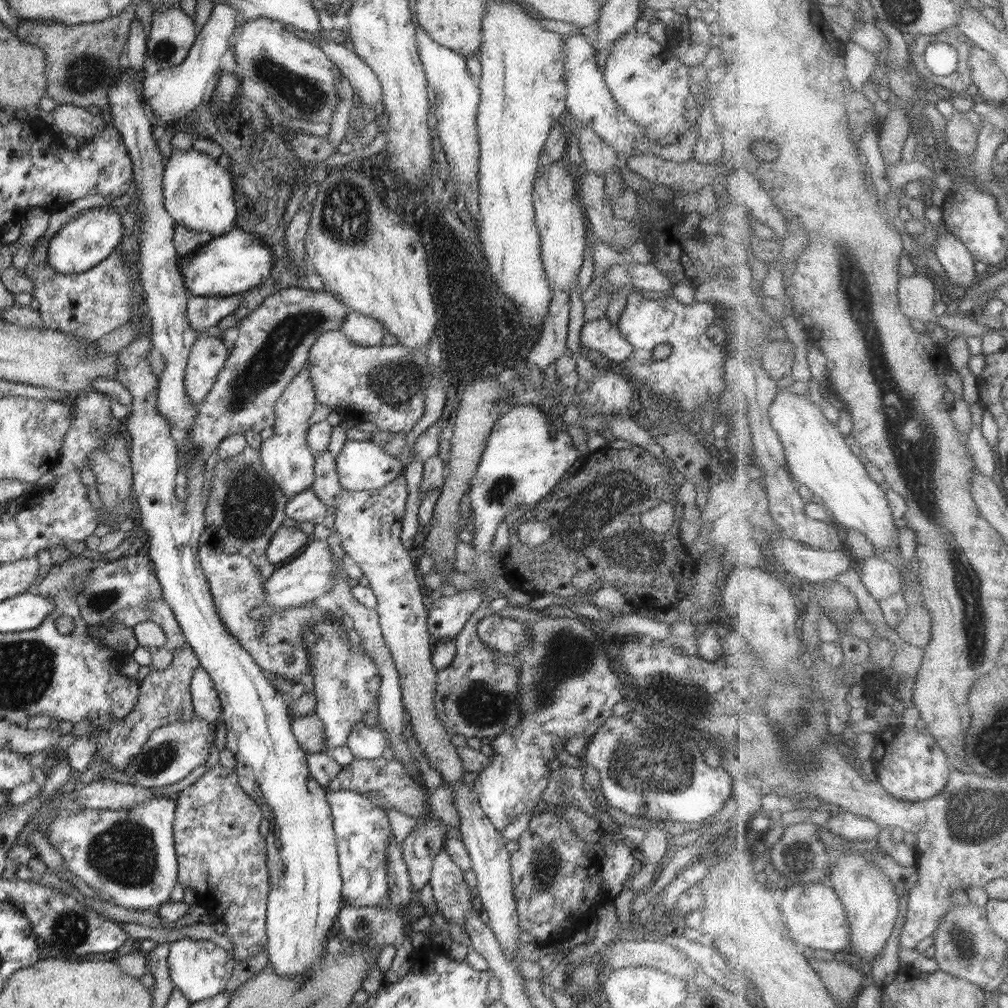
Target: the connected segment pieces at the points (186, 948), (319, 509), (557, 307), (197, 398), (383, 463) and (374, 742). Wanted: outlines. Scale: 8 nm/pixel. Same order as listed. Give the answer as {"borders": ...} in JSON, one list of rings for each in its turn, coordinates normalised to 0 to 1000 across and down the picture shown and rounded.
{"borders":[[[[183,930],[169,936],[166,955],[172,977],[180,982],[190,996],[220,985],[228,972],[234,952],[210,934]]],[[[302,485],[294,489],[283,502],[283,511],[294,518],[309,518],[317,520],[324,512],[324,502],[316,492],[309,485]]],[[[566,288],[552,289],[549,292],[535,336],[523,351],[527,364],[532,367],[540,367],[547,359],[556,355],[563,346],[565,291]]],[[[197,332],[184,365],[185,391],[196,403],[208,389],[227,353],[220,334]]],[[[344,435],[332,459],[338,484],[348,487],[373,486],[401,470],[397,455],[390,454],[367,437]]],[[[361,716],[353,717],[344,734],[351,752],[371,754],[379,751],[384,743],[383,732],[375,722],[367,722]]]]}

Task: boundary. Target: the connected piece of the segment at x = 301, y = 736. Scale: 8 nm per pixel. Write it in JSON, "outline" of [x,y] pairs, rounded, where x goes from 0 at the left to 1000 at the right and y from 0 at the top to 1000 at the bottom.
{"outline":[[[313,709],[298,710],[290,713],[290,726],[296,735],[299,743],[305,747],[324,747],[324,728],[319,714]]]}

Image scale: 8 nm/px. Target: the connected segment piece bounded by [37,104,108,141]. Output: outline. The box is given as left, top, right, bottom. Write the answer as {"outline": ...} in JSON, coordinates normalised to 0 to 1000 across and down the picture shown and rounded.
{"outline":[[[70,103],[56,104],[50,111],[38,107],[37,111],[56,131],[63,131],[65,135],[71,134],[80,140],[93,137],[107,124],[99,113],[90,113],[86,108]]]}

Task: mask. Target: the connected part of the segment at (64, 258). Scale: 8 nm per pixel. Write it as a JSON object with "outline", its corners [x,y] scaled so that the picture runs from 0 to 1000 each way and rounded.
{"outline":[[[111,205],[83,208],[56,230],[48,242],[47,261],[62,272],[77,272],[93,266],[118,246],[123,234],[121,215]]]}

